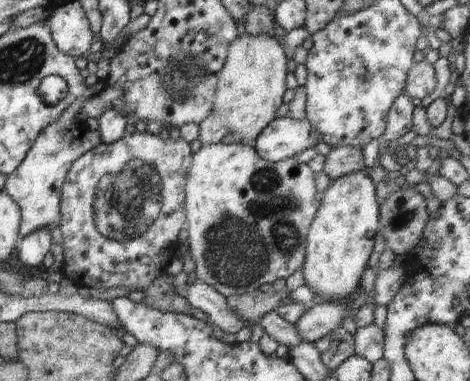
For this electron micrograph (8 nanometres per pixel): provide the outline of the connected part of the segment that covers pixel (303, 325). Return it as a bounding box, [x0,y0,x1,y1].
[294,301,348,343]

